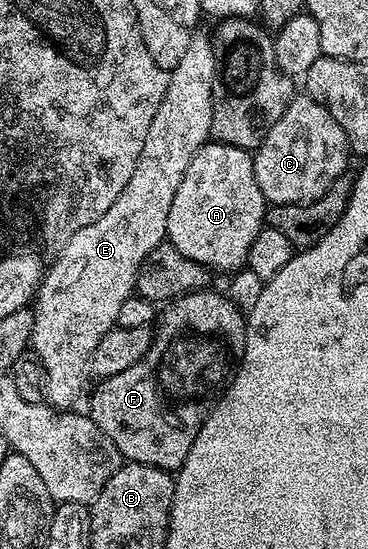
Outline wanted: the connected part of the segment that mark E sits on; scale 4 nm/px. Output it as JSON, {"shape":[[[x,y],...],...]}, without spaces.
{"shape":[[[197,30],[191,32],[189,47],[181,57],[181,62],[170,69],[167,78],[167,89],[161,106],[157,106],[157,114],[153,114],[153,123],[149,125],[149,138],[145,138],[145,146],[141,149],[141,158],[133,170],[133,178],[129,178],[129,186],[121,190],[117,202],[97,218],[89,226],[77,230],[60,248],[59,257],[46,269],[43,283],[35,294],[33,301],[33,334],[30,347],[39,361],[45,366],[47,375],[46,403],[56,410],[67,410],[83,392],[83,379],[88,379],[89,365],[93,350],[97,350],[97,342],[109,334],[109,330],[117,325],[117,314],[121,305],[136,291],[135,283],[140,283],[141,273],[147,263],[147,255],[158,244],[167,239],[167,223],[169,222],[169,206],[173,206],[173,194],[177,194],[177,186],[181,186],[181,178],[185,178],[185,170],[189,162],[197,154],[197,150],[208,143],[213,118],[213,78],[215,77],[215,46],[210,35]]]}

